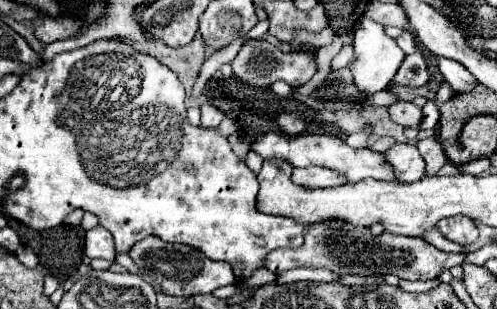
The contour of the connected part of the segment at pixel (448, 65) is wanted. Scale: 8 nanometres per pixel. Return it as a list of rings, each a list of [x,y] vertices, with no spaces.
[[[439,58],[437,64],[439,64],[439,70],[441,70],[443,78],[451,84],[451,88],[457,94],[469,94],[469,90],[473,90],[477,86],[477,80],[473,78],[473,74],[469,74],[469,70],[465,66],[461,66],[459,62]]]

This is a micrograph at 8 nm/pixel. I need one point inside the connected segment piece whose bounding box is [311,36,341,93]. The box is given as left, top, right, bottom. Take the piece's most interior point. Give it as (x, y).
(325, 55)

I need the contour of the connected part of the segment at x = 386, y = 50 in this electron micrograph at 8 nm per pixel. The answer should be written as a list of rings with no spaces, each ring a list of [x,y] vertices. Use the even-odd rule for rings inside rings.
[[[361,18],[359,24],[355,26],[353,48],[355,48],[355,58],[351,60],[349,68],[353,72],[353,82],[357,84],[361,94],[375,94],[379,90],[385,90],[391,84],[393,76],[397,74],[397,68],[405,60],[405,52],[397,46],[397,40],[387,36],[385,26],[377,24],[371,18]]]

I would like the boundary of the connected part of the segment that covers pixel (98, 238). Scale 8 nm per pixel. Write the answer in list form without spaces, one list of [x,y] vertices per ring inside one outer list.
[[[95,226],[91,230],[87,230],[85,234],[85,254],[89,258],[103,258],[113,262],[115,260],[115,244],[113,244],[113,236],[109,234],[109,230],[105,230],[103,226]]]

